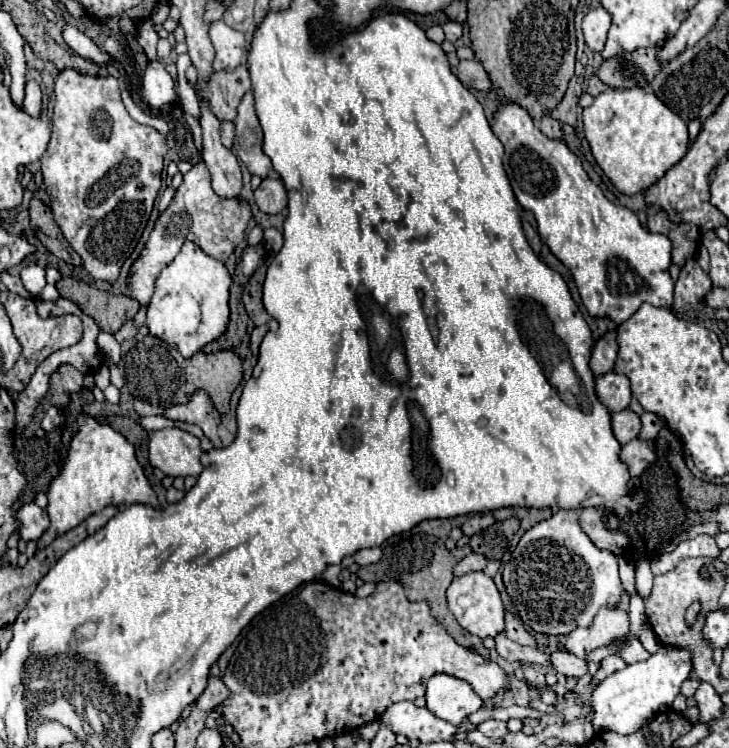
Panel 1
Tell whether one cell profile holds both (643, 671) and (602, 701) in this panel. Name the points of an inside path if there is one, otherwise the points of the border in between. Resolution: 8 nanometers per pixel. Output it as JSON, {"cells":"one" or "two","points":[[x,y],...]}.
{"cells":"one","points":[[622,684]]}

